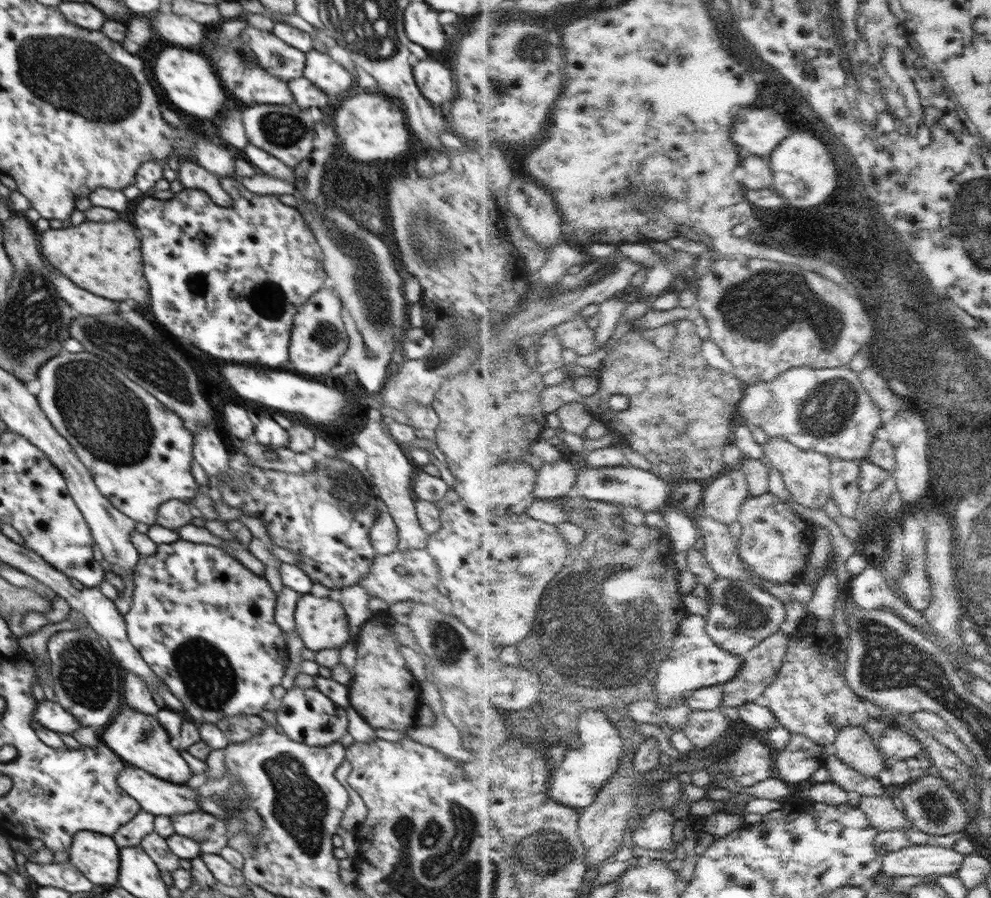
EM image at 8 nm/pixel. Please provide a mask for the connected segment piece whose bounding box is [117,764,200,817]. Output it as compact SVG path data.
M126 764L118 776L118 784L133 796L145 812L154 817L176 815L200 810L195 789L188 784L176 784L152 773Z

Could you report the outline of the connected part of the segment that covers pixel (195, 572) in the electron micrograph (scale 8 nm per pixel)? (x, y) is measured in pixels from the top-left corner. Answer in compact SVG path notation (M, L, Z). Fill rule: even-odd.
M178 539L172 543L157 544L158 549L152 556L141 555L136 563L133 581L133 602L130 610L123 617L127 626L127 635L134 648L141 654L144 662L154 672L154 675L162 680L163 684L176 696L185 712L190 714L195 724L211 723L215 725L220 720L227 717L238 717L240 715L259 716L266 710L266 704L273 698L273 689L281 684L289 662L289 652L286 645L285 633L280 630L280 626L274 622L274 613L277 603L277 594L270 588L265 576L260 576L247 567L239 560L224 552L222 548L209 544L194 544L187 540Z

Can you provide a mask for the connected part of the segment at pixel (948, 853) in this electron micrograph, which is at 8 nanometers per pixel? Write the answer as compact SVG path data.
M914 844L884 857L883 874L898 876L924 876L938 878L956 874L966 855L954 848Z

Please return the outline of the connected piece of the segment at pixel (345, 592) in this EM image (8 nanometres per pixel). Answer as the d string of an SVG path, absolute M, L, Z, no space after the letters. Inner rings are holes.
M362 585L344 586L335 594L337 600L344 607L348 620L350 620L350 641L356 642L362 625L370 618L373 618L375 613L368 609L368 600L373 596L370 591Z

